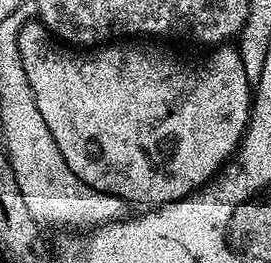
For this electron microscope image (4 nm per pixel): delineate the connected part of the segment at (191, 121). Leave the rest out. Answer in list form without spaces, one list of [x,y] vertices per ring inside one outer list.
[[[29,20],[19,33],[21,64],[25,68],[25,76],[29,76],[29,88],[33,88],[33,100],[37,100],[37,108],[41,112],[41,120],[45,120],[45,128],[53,132],[53,140],[57,140],[57,148],[61,148],[65,164],[69,164],[73,173],[95,190],[117,196],[132,207],[139,206],[135,208],[158,208],[181,200],[187,194],[194,194],[200,186],[210,182],[227,165],[229,159],[239,149],[239,140],[247,131],[247,121],[251,119],[253,84],[245,76],[245,64],[241,64],[241,56],[234,45],[224,44],[214,47],[204,62],[194,66],[191,62],[179,62],[178,56],[170,54],[163,46],[147,47],[141,43],[139,40],[131,40],[126,44],[76,48],[56,40],[38,20]]]

